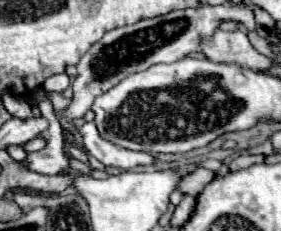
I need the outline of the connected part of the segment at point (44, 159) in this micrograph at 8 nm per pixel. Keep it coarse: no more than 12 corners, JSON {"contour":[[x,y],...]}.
{"contour":[[46,102],[40,112],[48,118],[46,148],[28,154],[28,168],[40,174],[60,174],[70,168],[64,154],[60,122]]}

